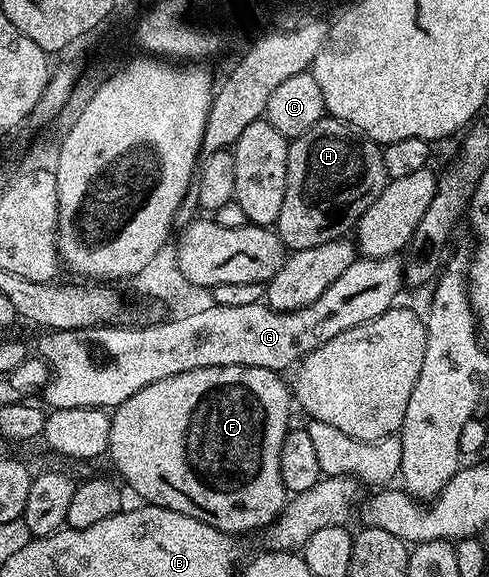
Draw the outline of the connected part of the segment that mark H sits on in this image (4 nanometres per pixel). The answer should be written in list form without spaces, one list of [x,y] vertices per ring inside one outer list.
[[[325,117],[288,145],[284,204],[276,233],[287,251],[345,238],[387,184],[382,146],[339,118]]]

